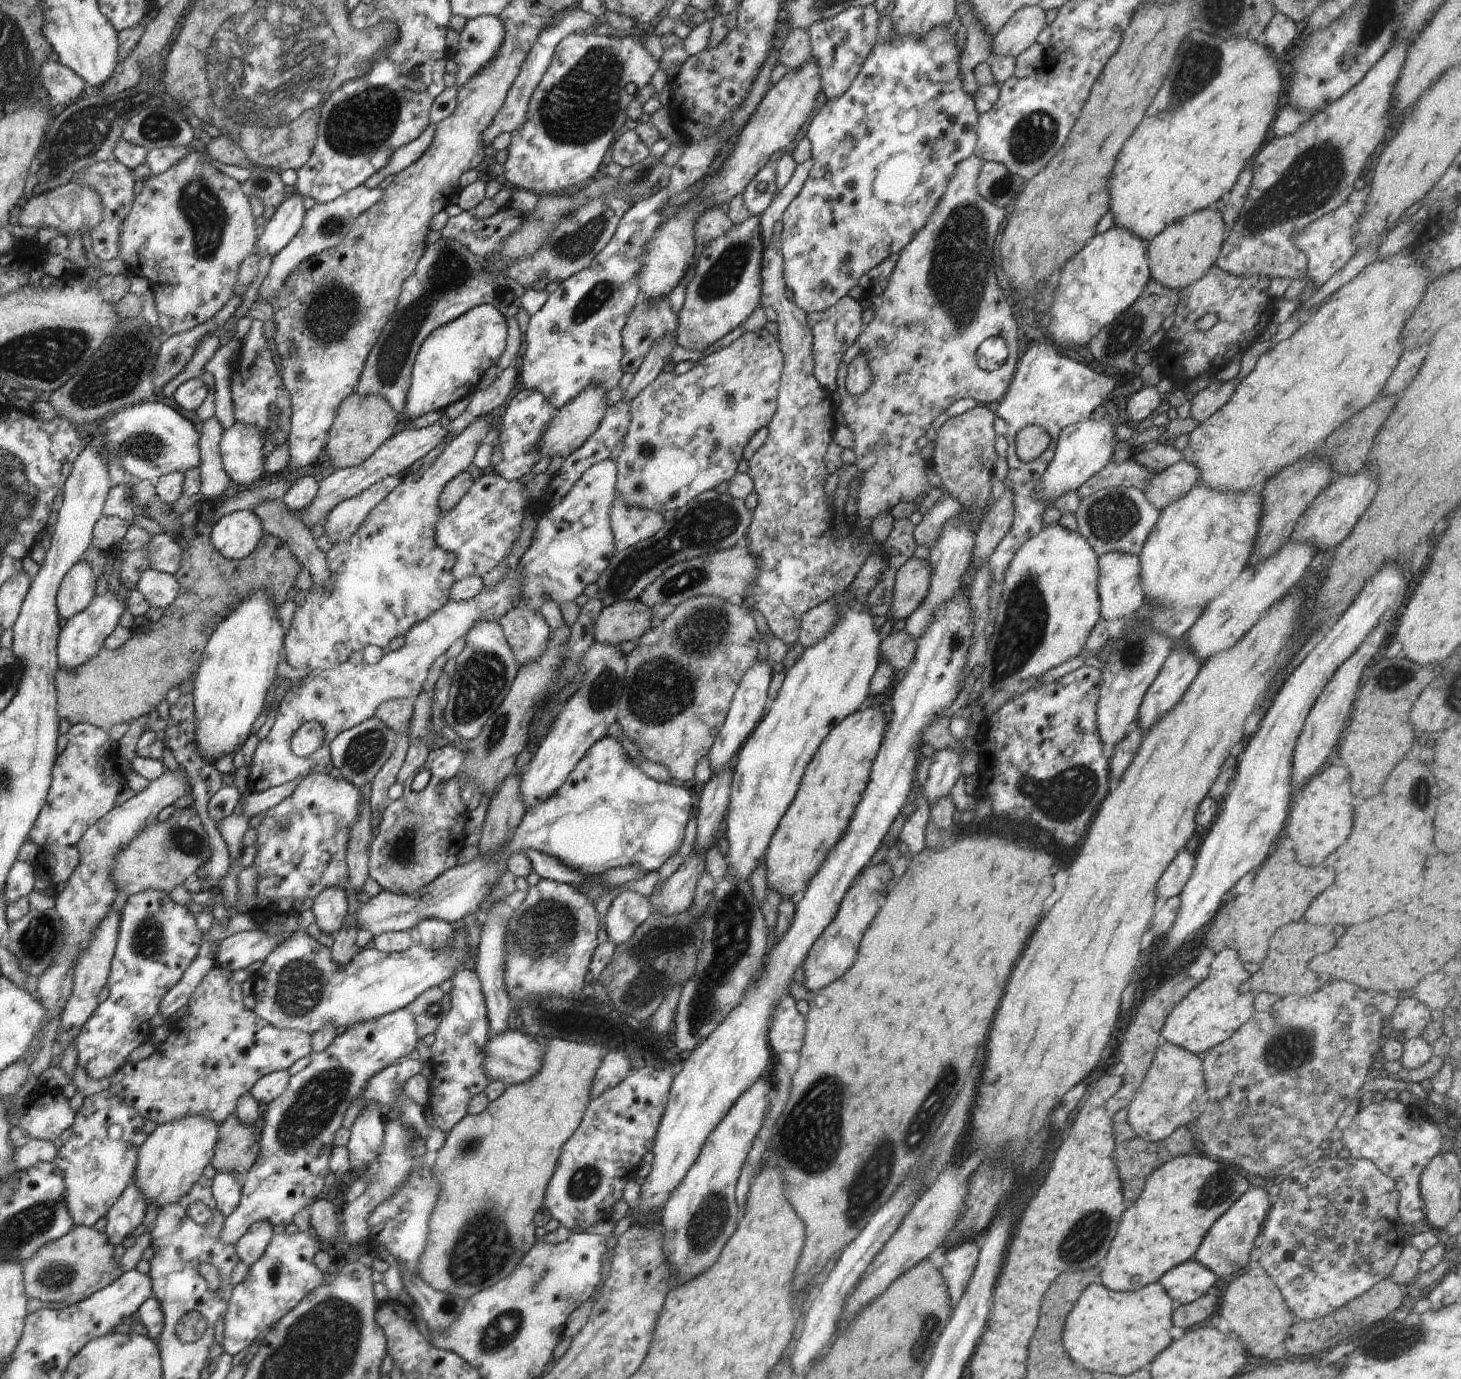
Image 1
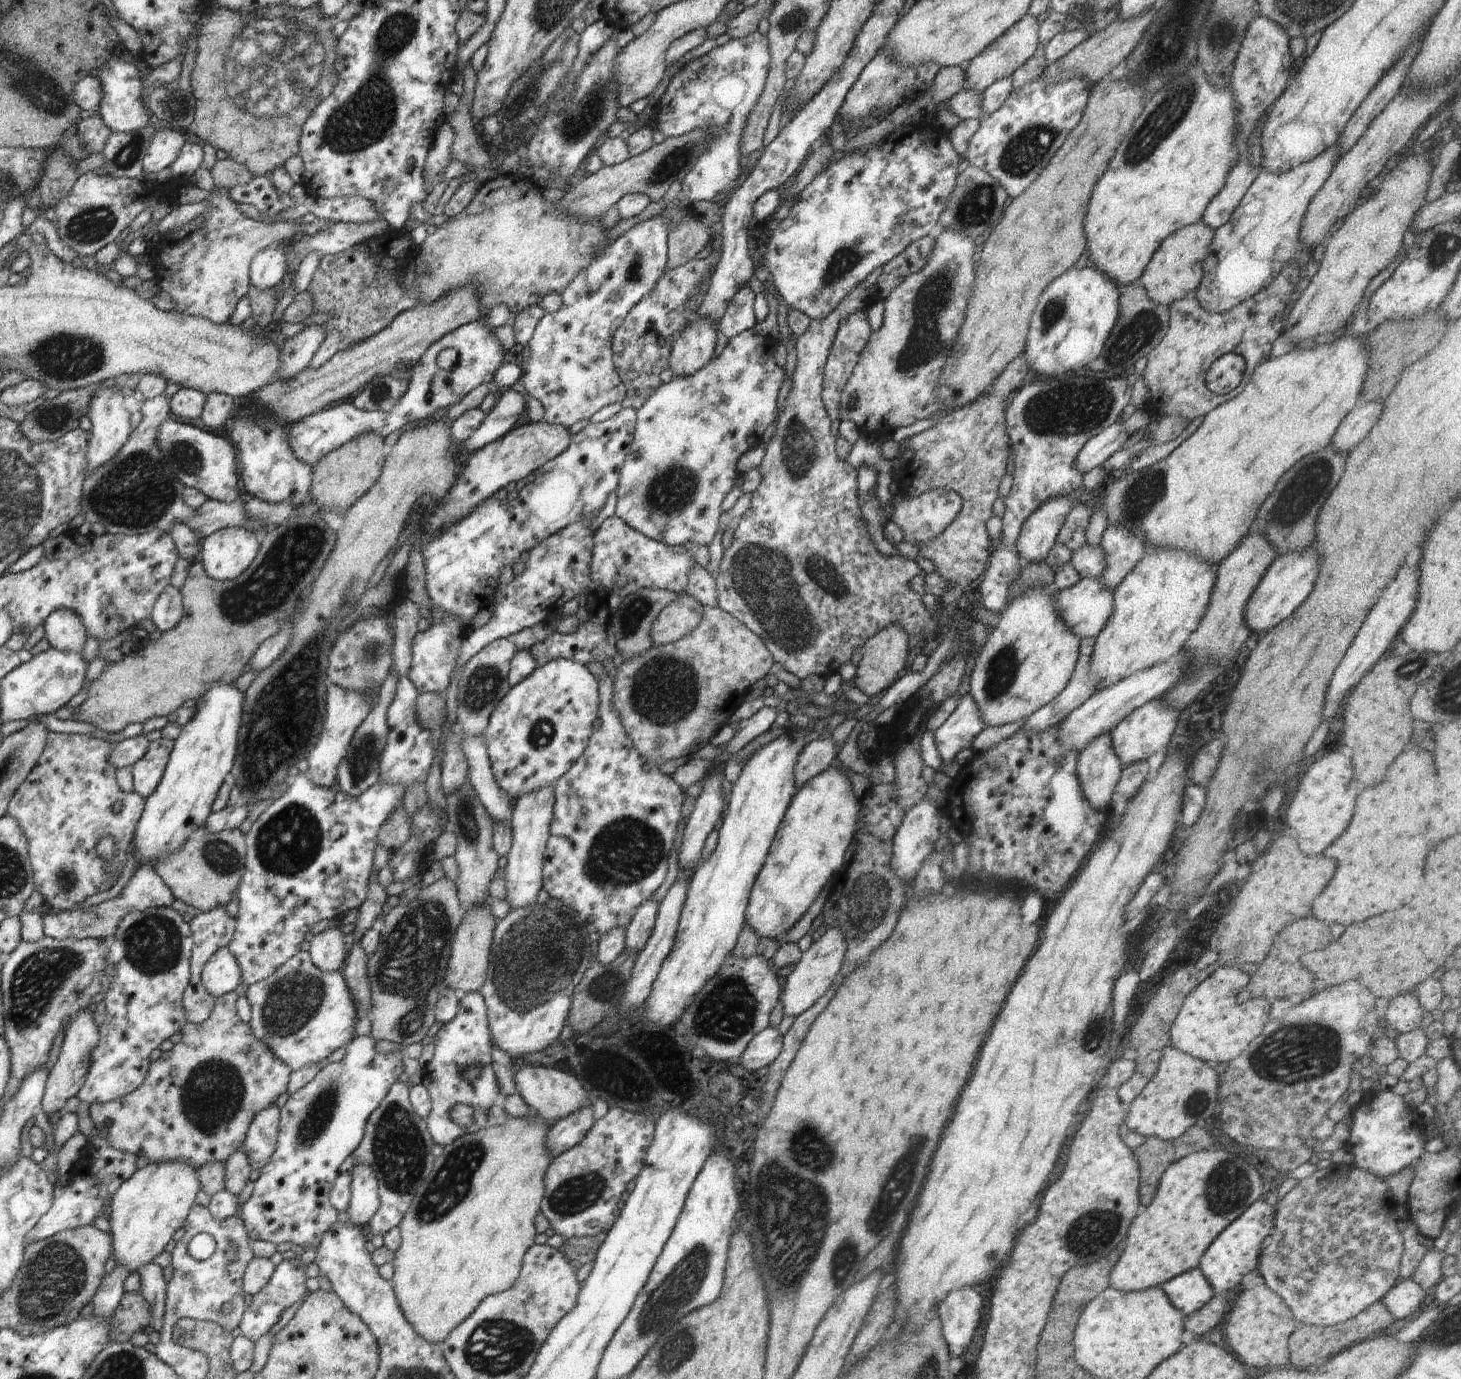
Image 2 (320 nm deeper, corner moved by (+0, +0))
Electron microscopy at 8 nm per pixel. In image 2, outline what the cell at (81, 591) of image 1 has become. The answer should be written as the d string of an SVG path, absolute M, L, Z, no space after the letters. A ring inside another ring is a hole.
M56 610L46 618L46 635L51 648L62 652L81 652L87 640L86 626L74 610Z

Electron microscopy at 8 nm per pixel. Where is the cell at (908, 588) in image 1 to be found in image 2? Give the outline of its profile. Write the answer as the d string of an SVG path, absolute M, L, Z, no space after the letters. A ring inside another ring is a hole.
M896 622L888 624L878 634L870 636L861 649L862 658L857 667L858 672L854 678L854 686L876 701L899 678L898 673L904 668L908 668L909 637L906 630Z

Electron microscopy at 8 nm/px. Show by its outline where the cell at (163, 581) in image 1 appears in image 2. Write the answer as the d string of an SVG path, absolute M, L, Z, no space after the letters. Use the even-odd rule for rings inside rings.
M171 585L154 602L151 616L152 621L156 625L156 629L164 633L169 632L174 626L178 625L183 613L183 597L181 591Z

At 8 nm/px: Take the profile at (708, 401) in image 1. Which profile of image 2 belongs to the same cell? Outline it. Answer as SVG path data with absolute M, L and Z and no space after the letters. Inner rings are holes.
M745 331L738 336L730 339L724 352L716 358L712 358L702 370L698 370L696 374L691 376L674 376L668 382L663 383L658 390L654 392L644 402L644 406L636 411L636 427L634 430L634 441L630 444L630 451L624 460L624 465L621 469L619 477L618 489L618 504L616 504L615 516L626 522L633 530L644 534L651 540L664 542L667 546L683 546L685 542L696 542L703 546L709 546L716 532L718 532L719 518L721 513L722 502L724 498L735 488L734 480L740 476L737 473L738 460L746 453L752 450L763 441L764 432L772 423L779 417L778 410L778 393L782 388L782 382L785 374L782 368L779 368L775 362L774 352L777 350L778 342L769 337L757 335L755 331Z

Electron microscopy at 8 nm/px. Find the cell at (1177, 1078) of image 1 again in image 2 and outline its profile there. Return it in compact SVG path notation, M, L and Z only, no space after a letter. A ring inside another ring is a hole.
M1173 1047L1162 1050L1159 1068L1148 1085L1128 1106L1125 1122L1134 1133L1164 1141L1181 1138L1188 1128L1211 1125L1219 1114L1219 1069Z

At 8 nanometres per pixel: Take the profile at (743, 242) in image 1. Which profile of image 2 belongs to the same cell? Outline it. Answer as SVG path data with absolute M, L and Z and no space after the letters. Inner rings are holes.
M693 317L673 339L669 370L684 378L702 370L714 357L718 330L710 318Z

